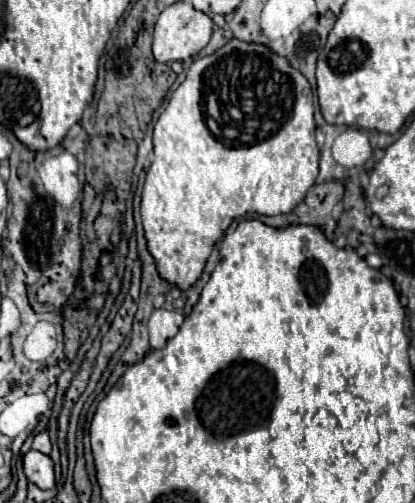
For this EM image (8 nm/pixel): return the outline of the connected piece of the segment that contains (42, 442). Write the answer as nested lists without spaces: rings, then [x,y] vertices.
[[[38,433],[38,435],[34,437],[32,449],[36,449],[36,451],[40,451],[40,453],[50,455],[50,451],[52,451],[52,443],[50,443],[50,439],[48,439],[48,433]]]

